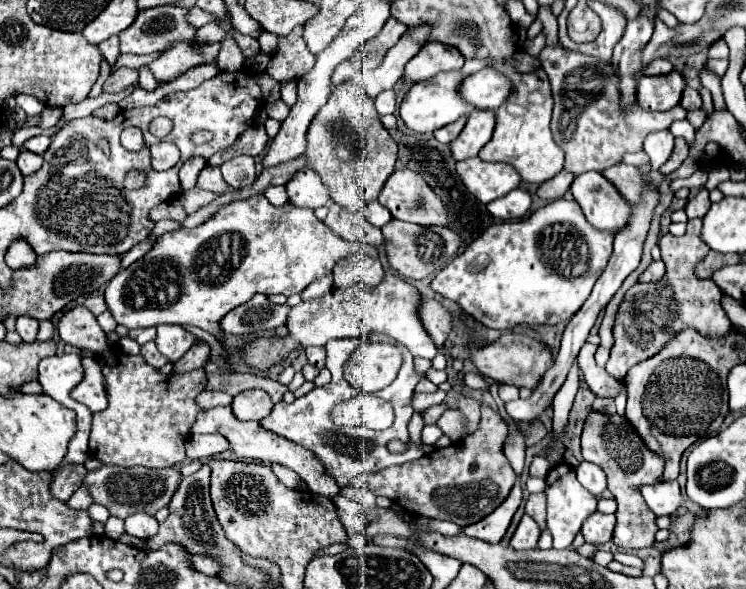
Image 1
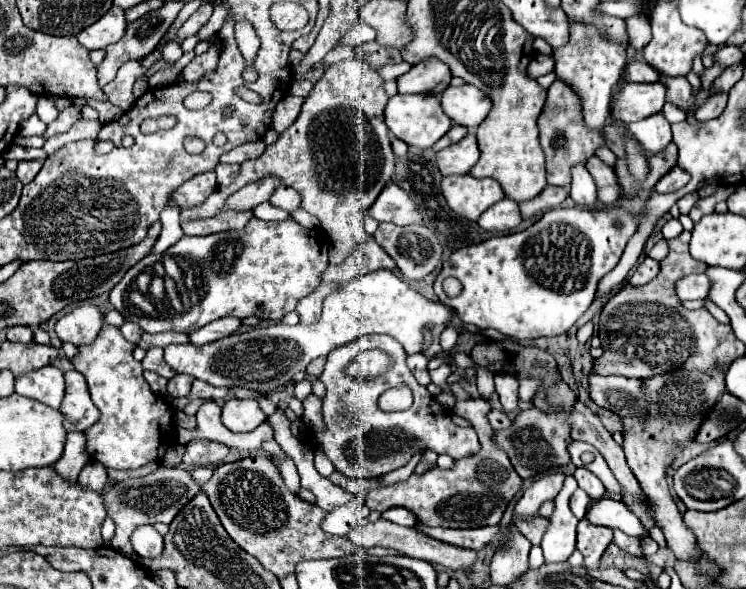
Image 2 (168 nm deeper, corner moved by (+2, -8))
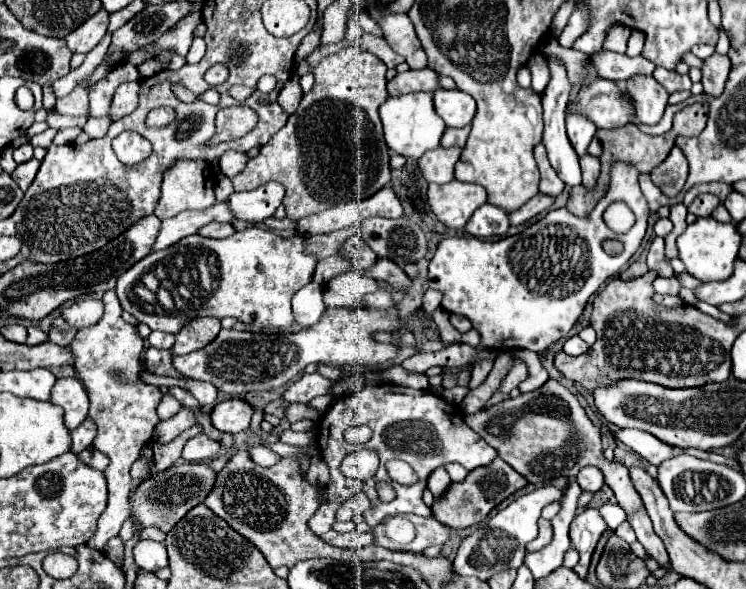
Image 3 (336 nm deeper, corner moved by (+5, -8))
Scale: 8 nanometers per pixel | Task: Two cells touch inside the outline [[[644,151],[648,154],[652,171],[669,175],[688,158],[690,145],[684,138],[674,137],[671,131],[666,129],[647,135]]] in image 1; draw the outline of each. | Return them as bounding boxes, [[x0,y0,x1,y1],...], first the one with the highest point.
[[644,130,674,171],[659,137,690,175]]

